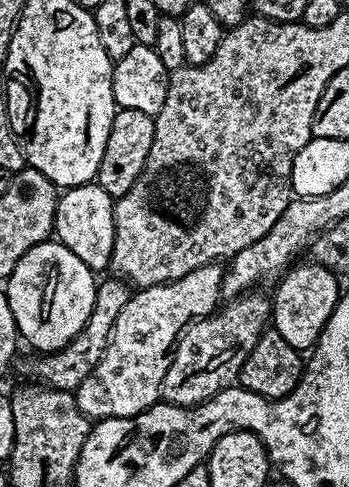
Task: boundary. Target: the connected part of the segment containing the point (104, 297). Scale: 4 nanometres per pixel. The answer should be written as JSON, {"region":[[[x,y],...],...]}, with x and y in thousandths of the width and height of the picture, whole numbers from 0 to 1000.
{"region":[[[287,573],[281,577],[272,595],[272,626],[238,676],[186,713],[109,733],[115,739],[89,756],[92,768],[100,770],[92,774],[109,786],[132,789],[138,797],[172,797],[189,805],[212,805],[232,793],[232,784],[244,784],[244,776],[255,776],[255,768],[266,768],[266,760],[278,760],[278,743],[289,743],[312,710],[324,669],[335,669],[335,653],[347,647],[347,634],[381,606],[378,593],[361,581],[330,575]]]}

